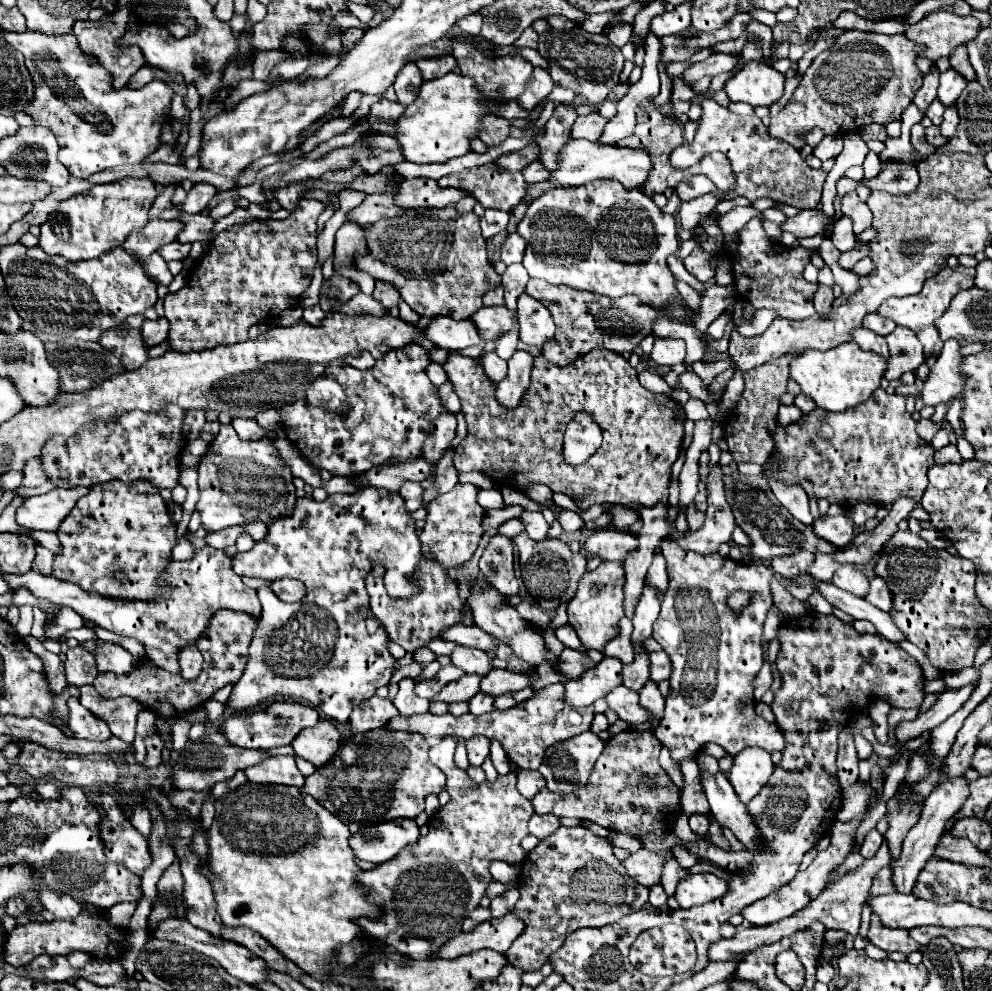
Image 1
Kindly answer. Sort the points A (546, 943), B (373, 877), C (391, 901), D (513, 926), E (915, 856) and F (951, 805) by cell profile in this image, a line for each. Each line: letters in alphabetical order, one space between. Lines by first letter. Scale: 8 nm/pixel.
A
B C
D
E F

